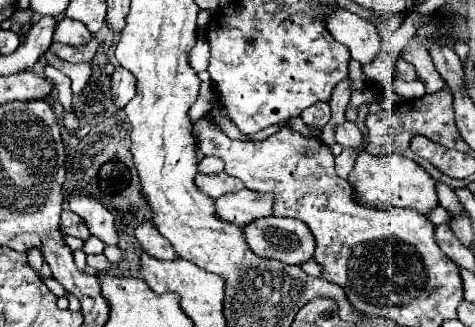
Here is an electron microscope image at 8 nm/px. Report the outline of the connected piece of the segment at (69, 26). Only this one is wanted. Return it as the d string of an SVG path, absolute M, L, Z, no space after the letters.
M61 18L55 26L53 32L53 42L61 42L61 44L71 44L71 46L79 46L91 40L91 32L85 28L85 24L71 20L71 18Z

